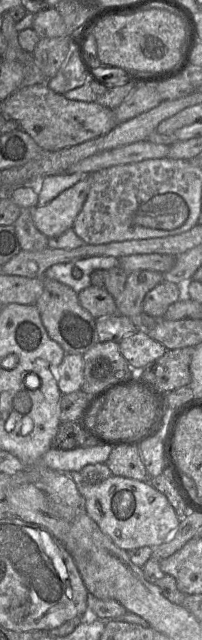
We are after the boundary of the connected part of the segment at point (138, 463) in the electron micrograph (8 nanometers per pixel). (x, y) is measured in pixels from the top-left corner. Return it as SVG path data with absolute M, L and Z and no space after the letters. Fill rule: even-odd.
M120 446L120 447L112 448L111 454L110 454L108 460L106 461L106 465L109 467L112 474L116 475L116 476L131 478L131 479L135 479L135 480L142 481L142 482L150 482L151 478L155 478L155 477L149 476L149 474L146 470L146 467L142 461L142 458L140 455L140 450L137 447Z

